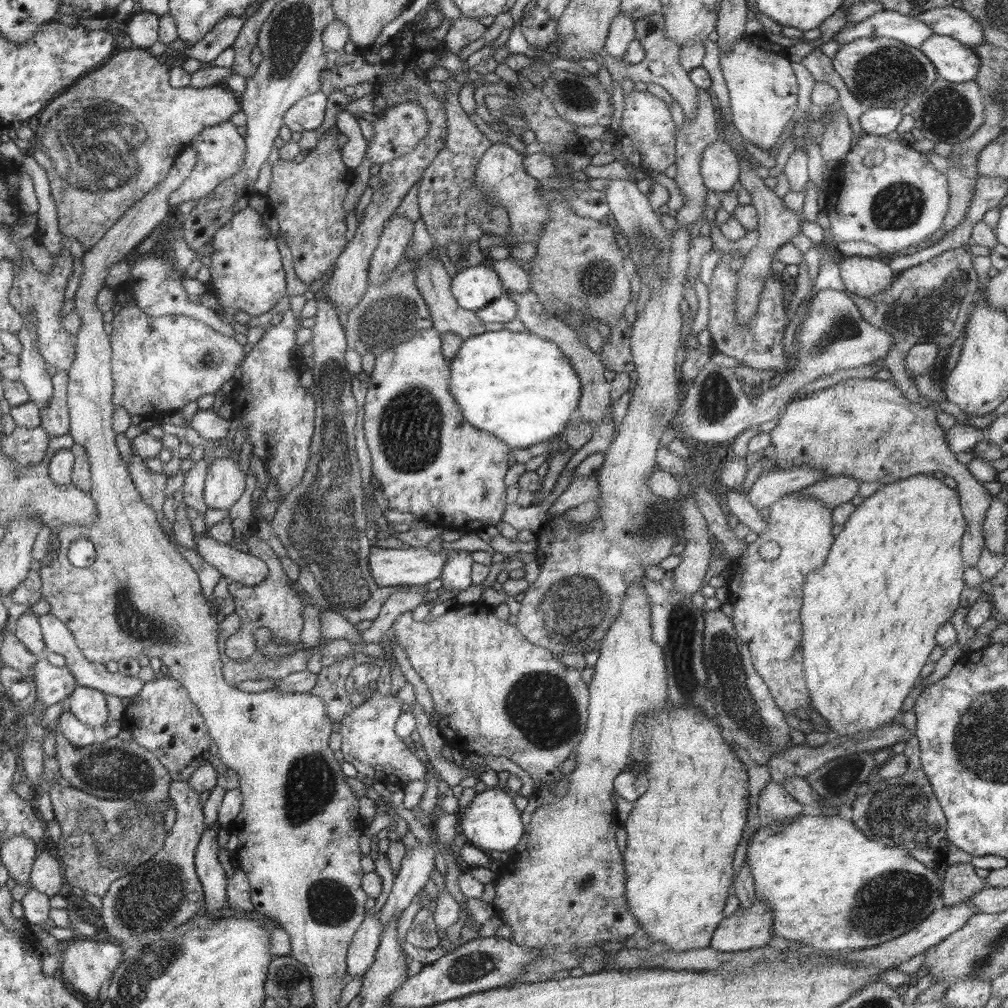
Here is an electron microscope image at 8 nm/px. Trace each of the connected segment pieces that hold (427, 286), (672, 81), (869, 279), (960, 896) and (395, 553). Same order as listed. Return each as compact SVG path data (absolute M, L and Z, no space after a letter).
M433 249L428 250L422 256L412 257L412 263L417 263L415 268L414 284L420 291L422 299L426 300L428 310L430 312L433 328L438 330L441 334L456 334L463 340L480 336L486 332L485 323L476 312L465 310L460 307L458 300L455 298L454 292L451 290L452 278L438 255L435 255Z
M655 12L650 16L639 18L635 21L635 38L638 39L644 50L646 56L644 60L634 68L634 74L632 78L638 82L644 82L644 84L660 84L666 88L666 90L672 95L674 100L678 101L678 105L682 107L685 118L687 120L693 120L697 116L698 110L698 86L690 80L689 72L680 64L679 54L681 46L675 42L671 42L669 38L666 38L663 33L665 18L663 13Z
M845 256L839 267L846 293L866 299L882 292L896 277L890 264L872 257Z
M954 863L948 866L943 879L941 888L943 907L958 906L988 886L986 877L976 875L974 866L970 863Z
M380 546L372 548L369 555L370 569L375 576L376 583L385 588L410 588L427 586L430 582L441 578L450 550L443 549L434 553L426 547L410 549L392 549Z

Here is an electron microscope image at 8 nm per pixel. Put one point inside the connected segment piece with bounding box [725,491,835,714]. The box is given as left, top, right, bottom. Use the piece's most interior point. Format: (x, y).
(767, 595)

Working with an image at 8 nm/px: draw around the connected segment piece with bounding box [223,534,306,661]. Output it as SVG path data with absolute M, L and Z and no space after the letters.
M257 534L250 536L246 543L250 553L267 564L269 574L268 579L265 579L256 587L233 585L229 588L229 593L234 597L235 611L241 618L241 630L228 638L223 648L223 654L237 661L246 660L253 655L254 650L257 648L253 640L257 628L270 629L271 636L276 636L275 640L283 640L286 644L301 645L304 622L303 612L306 608L304 599L298 595L298 591L297 594L292 592L290 580L284 574L280 559L270 545L260 539Z

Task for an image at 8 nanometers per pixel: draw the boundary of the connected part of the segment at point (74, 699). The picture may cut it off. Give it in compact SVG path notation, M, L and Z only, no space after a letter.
M76 686L76 690L66 698L68 710L80 722L98 729L110 720L106 695L87 686Z

